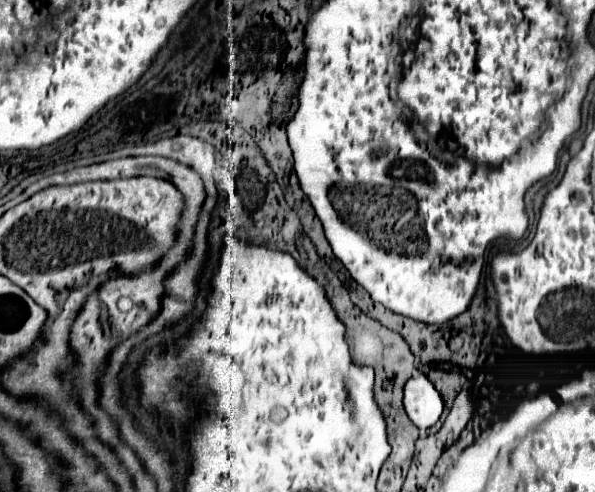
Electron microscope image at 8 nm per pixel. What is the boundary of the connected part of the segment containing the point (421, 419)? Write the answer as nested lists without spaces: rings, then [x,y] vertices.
[[[418,369],[412,373],[404,387],[404,409],[418,429],[432,427],[444,409],[440,393]]]

